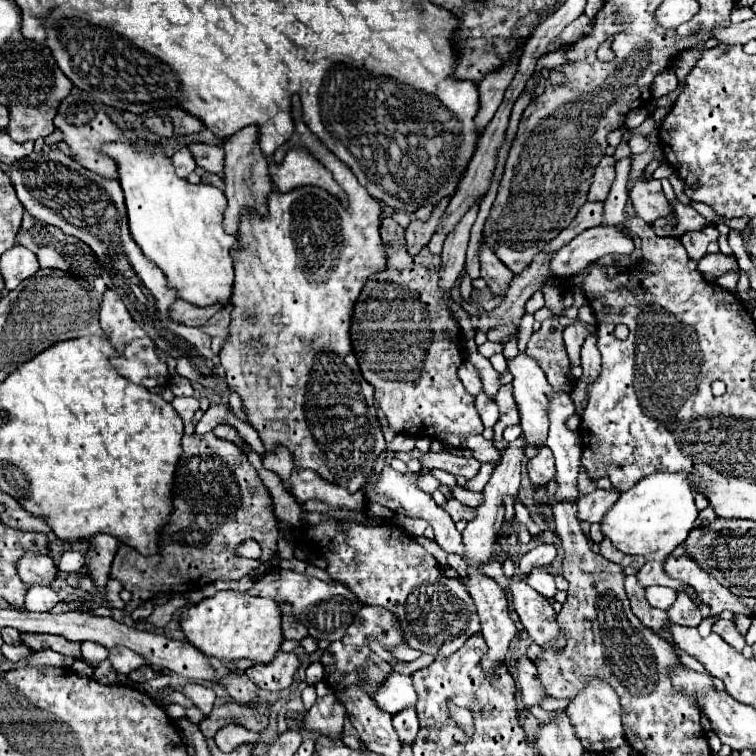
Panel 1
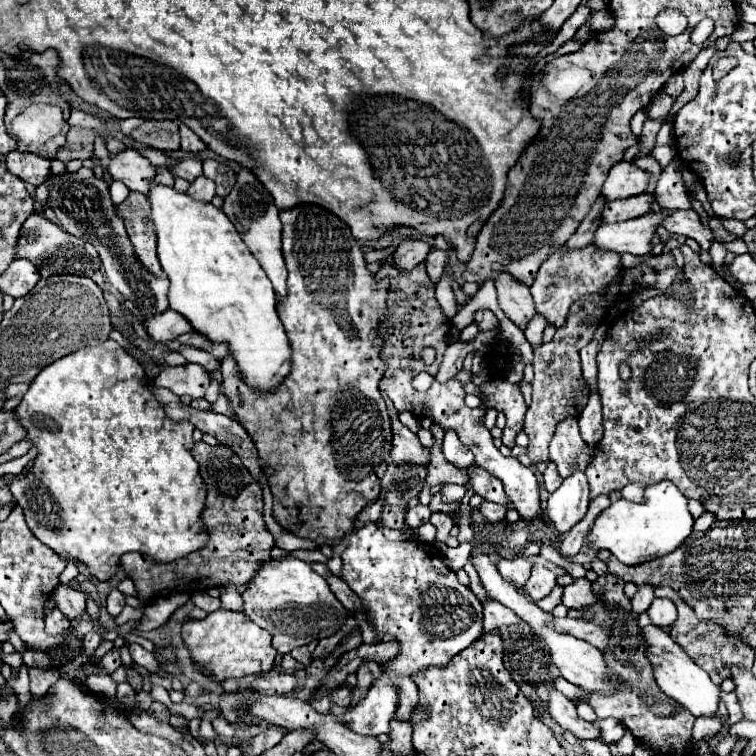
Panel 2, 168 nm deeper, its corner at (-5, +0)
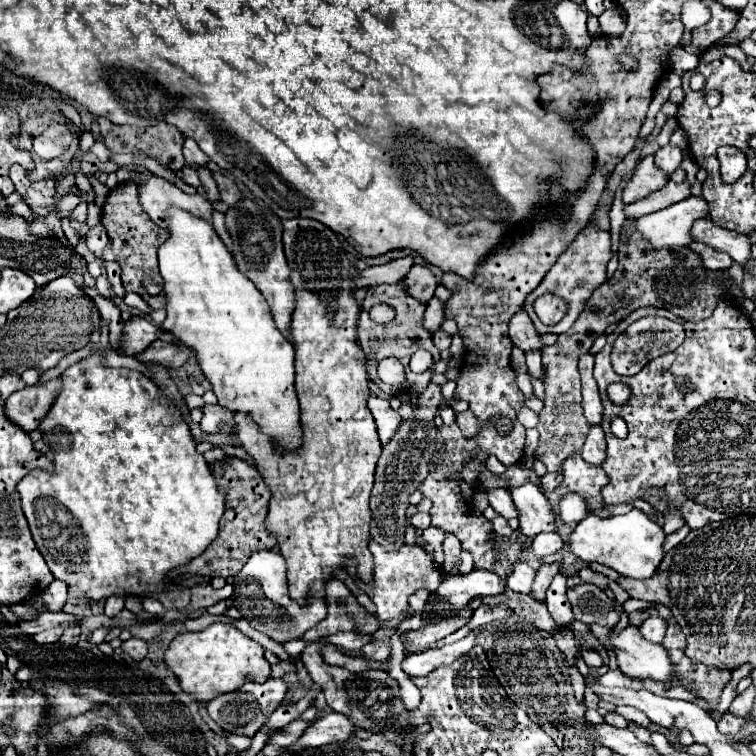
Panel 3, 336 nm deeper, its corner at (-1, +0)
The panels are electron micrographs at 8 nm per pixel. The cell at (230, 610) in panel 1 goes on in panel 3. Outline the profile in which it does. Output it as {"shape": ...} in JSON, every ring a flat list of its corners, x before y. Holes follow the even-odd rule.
{"shape":[[211,624,201,632,177,634,163,662,179,680,183,692,191,694,199,704,207,704,219,694,241,688,245,682,265,682,271,672,269,662,263,658,263,648,231,624]]}

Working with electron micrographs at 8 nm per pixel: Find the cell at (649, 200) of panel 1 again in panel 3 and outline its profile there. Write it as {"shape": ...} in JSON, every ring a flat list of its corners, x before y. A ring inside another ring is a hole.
{"shape":[[699,220,693,226,693,238,697,242,709,244,715,250,727,252,735,262,749,262,751,260,751,240,747,234,739,234,733,230,725,230,711,220]]}

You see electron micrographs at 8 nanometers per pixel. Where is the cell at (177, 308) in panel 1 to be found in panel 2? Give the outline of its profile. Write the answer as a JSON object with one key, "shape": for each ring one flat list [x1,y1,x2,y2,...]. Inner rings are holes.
{"shape":[[165,310,163,314,153,316,151,320,145,322,145,328,147,328,149,336,157,342,169,342,169,340,193,330,193,326,187,322,187,318,175,310]]}

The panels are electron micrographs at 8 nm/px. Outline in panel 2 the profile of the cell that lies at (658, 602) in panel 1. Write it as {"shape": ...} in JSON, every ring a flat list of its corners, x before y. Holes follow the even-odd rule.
{"shape":[[655,598,649,606,649,616,651,616,651,622,655,626,667,626,667,624,673,624,675,618,677,618,677,610,675,610,675,604,669,600,669,598]]}

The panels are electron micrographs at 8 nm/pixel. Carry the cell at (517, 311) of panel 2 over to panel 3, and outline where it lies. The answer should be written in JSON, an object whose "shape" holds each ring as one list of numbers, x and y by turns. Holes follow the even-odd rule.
{"shape":[[523,310,519,314,515,314,515,318,511,318,511,322,509,322,509,338,523,352,531,352,531,350,541,352,545,348,545,344,541,342,541,336,535,330,531,318]]}

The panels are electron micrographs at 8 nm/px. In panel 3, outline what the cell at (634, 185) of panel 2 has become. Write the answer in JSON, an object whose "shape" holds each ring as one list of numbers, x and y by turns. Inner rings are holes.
{"shape":[[647,156,639,164,635,176,629,180,627,188,623,190,623,204,633,204,633,202,649,196,651,192,661,190,667,182,669,182,669,176,655,166,653,156]]}

